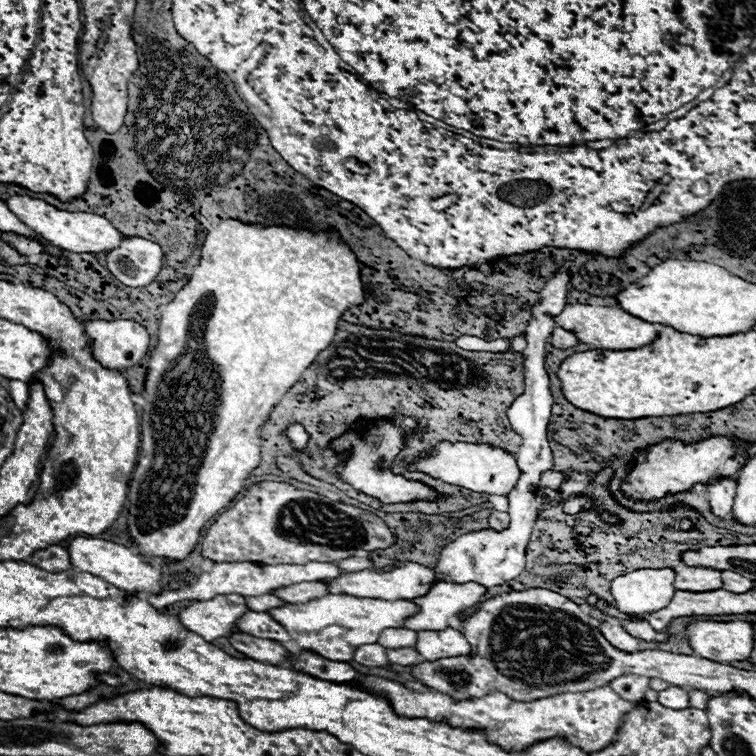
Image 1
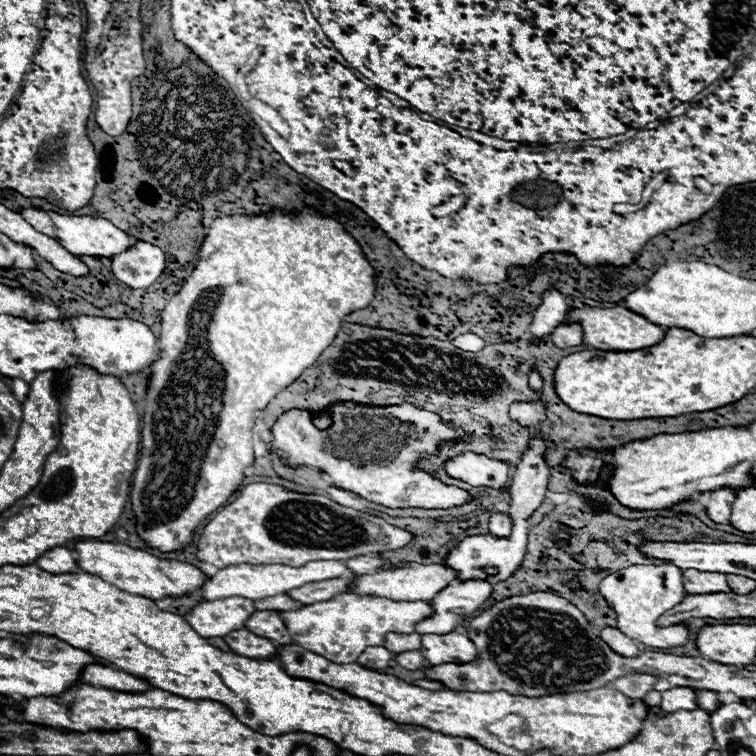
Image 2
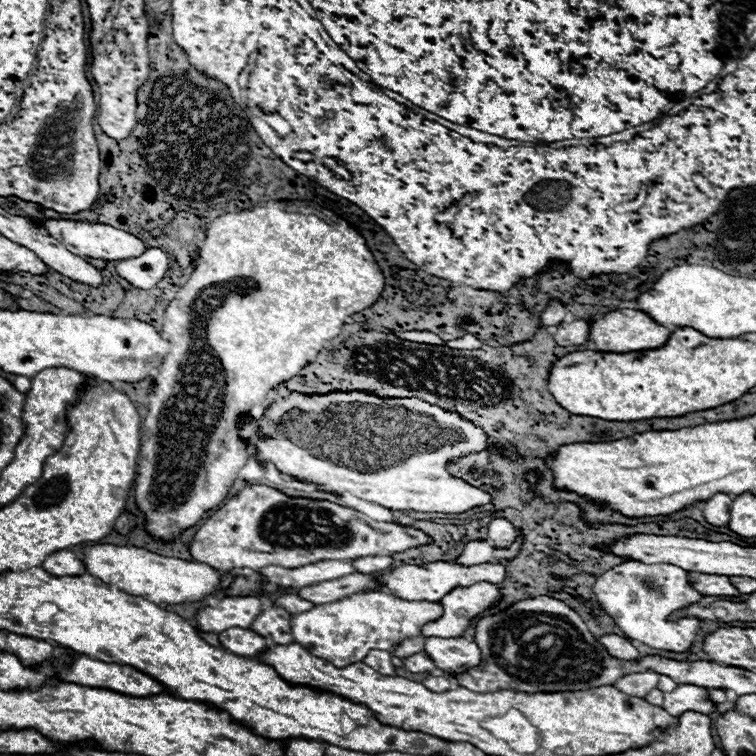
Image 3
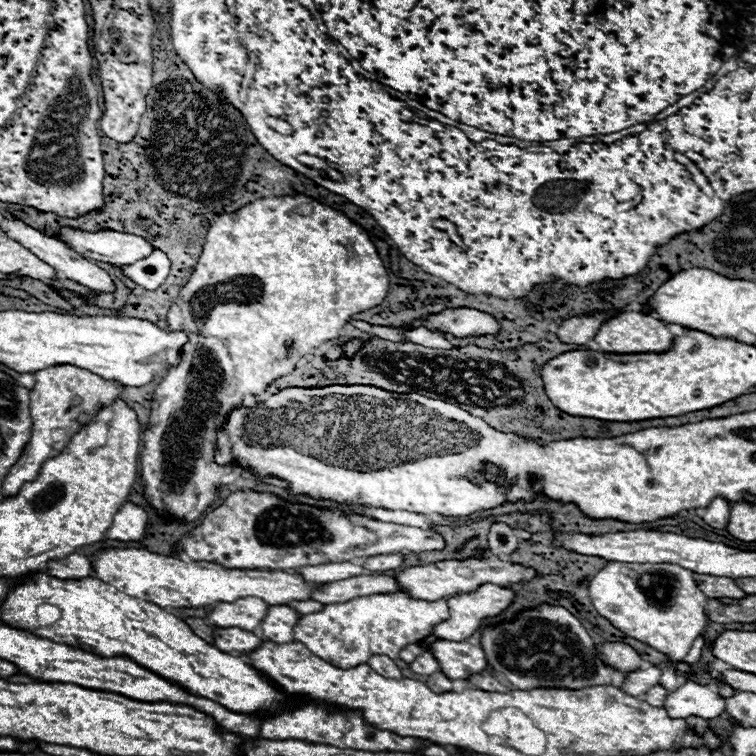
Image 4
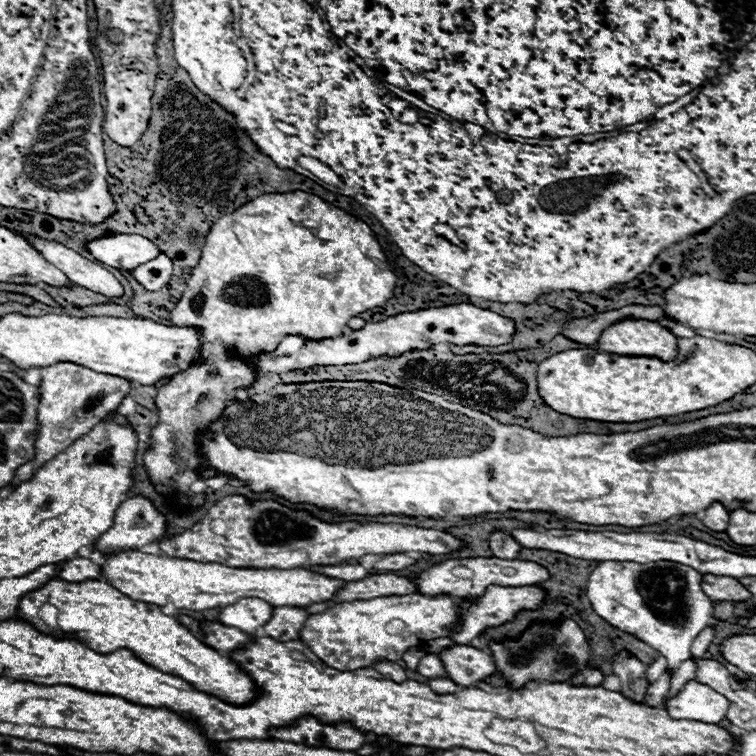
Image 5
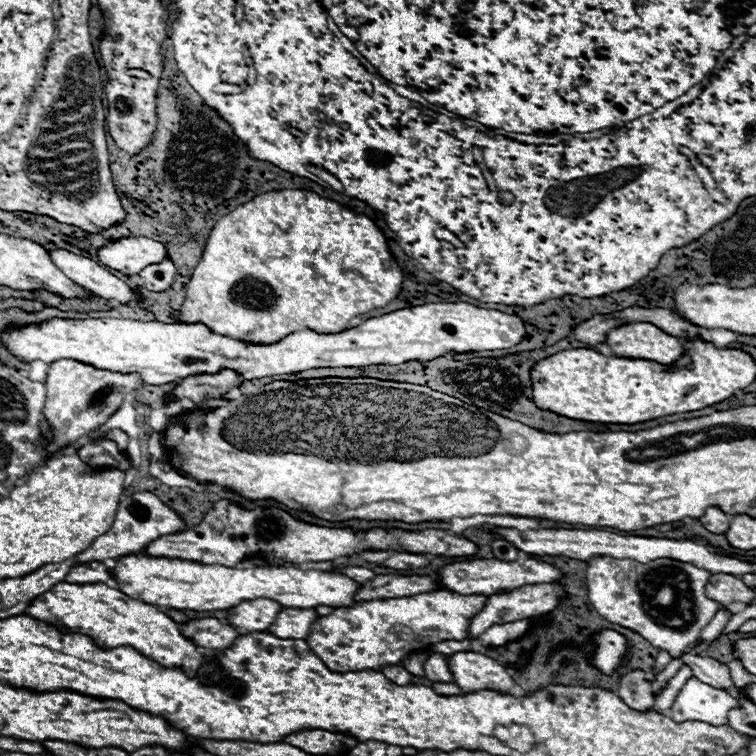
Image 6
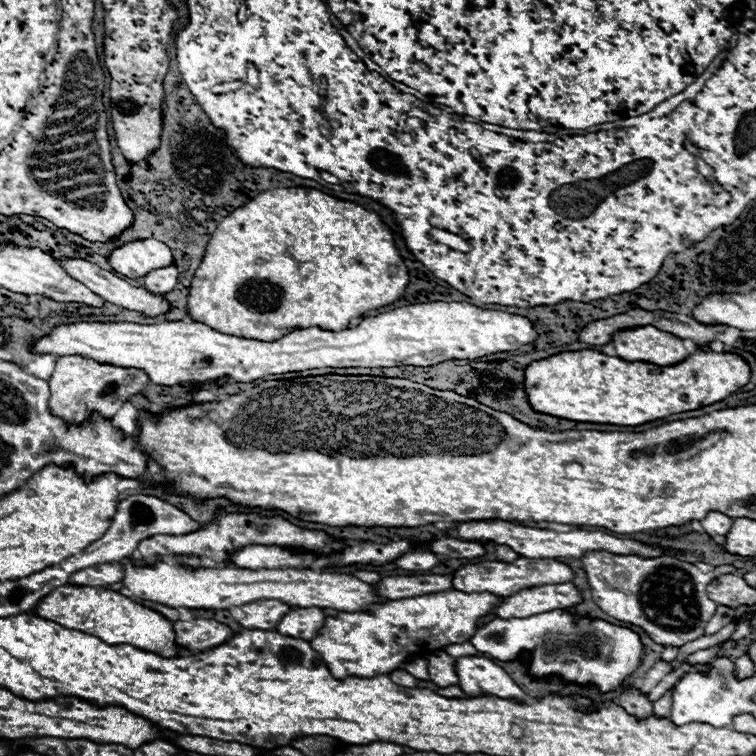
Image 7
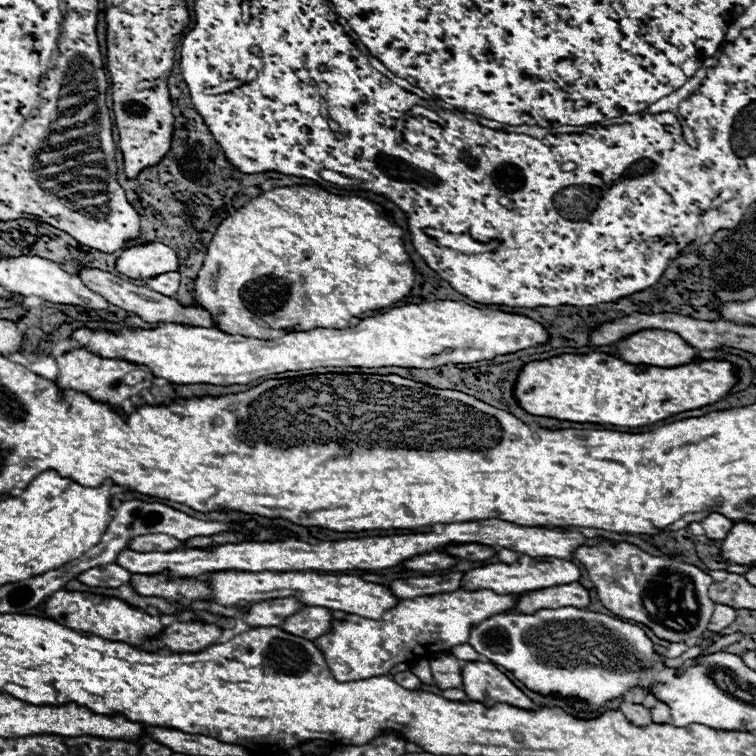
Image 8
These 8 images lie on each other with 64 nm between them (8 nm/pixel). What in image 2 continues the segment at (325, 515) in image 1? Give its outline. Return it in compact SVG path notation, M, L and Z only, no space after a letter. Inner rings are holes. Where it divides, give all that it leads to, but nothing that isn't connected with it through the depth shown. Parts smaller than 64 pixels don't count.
M256 482L242 488L242 494L224 506L204 528L196 556L216 568L230 564L286 564L304 566L312 560L348 560L406 546L412 534L378 516L332 502L326 496L300 494L284 486Z

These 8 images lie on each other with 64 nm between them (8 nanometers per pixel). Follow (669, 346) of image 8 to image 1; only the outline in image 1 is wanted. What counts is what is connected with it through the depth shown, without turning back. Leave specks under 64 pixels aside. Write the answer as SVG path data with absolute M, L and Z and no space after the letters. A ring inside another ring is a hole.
M566 304L564 310L554 318L556 326L564 330L572 330L576 338L584 344L592 344L594 348L602 350L634 350L638 346L646 346L656 338L656 326L648 324L636 316L630 316L620 306L606 308L606 306L590 306L590 304Z

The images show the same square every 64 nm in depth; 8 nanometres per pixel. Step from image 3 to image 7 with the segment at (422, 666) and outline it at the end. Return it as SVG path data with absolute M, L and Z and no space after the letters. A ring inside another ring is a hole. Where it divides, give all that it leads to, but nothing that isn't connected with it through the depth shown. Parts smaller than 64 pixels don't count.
M436 650L428 658L428 676L436 686L456 686L458 676L454 672L454 658L442 650Z

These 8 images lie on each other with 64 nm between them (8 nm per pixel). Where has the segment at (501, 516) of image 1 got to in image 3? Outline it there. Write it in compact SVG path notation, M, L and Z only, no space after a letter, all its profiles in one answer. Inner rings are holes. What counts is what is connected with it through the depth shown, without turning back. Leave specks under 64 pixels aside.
M492 518L490 526L488 526L488 540L494 546L510 546L514 542L514 536L516 536L516 528L512 526L510 520Z

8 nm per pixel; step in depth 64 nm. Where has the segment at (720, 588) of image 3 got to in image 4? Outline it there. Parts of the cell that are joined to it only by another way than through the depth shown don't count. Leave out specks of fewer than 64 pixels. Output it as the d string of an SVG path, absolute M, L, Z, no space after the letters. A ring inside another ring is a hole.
M694 574L696 586L708 598L744 598L746 594L734 584L732 578L712 578L708 574Z

